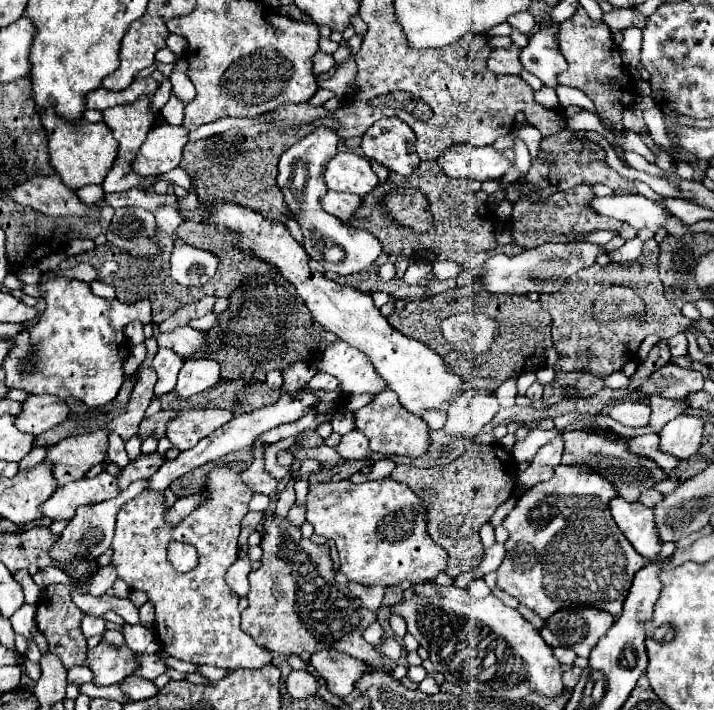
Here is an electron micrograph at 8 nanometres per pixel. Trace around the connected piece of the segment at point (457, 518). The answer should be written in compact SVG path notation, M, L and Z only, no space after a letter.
M499 444L469 446L457 460L447 466L437 468L411 468L411 466L395 466L391 478L397 482L405 482L411 486L419 496L421 488L435 488L437 502L427 508L427 526L429 534L435 544L439 544L447 554L447 568L445 574L457 578L463 572L473 570L483 556L483 544L479 538L479 528L489 522L493 512L507 502L507 498L515 492L517 484L517 462L509 450Z

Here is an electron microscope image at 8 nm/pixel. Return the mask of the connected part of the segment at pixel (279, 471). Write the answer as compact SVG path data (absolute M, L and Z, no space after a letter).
M292 436L275 442L275 444L269 444L269 448L267 448L267 452L265 452L265 468L267 468L267 472L271 472L277 480L289 476L289 466L281 466L281 464L277 462L277 455L282 450L291 447L298 438L299 436Z

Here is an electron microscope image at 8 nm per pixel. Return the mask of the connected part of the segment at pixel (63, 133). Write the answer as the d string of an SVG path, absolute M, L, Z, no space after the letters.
M39 110L39 116L49 138L51 166L57 170L61 180L71 190L77 190L87 184L101 184L105 178L105 172L109 170L109 164L115 160L115 154L117 154L117 142L113 140L113 134L107 128L107 124L103 122L91 124L85 120L67 122L65 118L57 116L55 110Z

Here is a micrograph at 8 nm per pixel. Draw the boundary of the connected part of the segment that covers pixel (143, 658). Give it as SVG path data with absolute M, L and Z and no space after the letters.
M137 654L137 664L139 664L139 676L145 680L153 680L167 670L165 662L157 654Z

